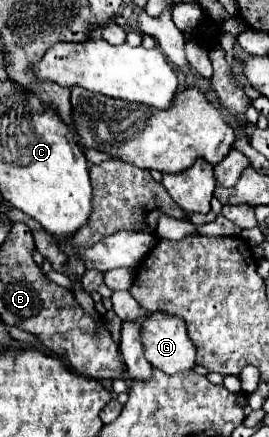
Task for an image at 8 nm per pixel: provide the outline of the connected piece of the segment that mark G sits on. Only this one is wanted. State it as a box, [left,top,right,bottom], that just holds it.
[144,311,196,375]

